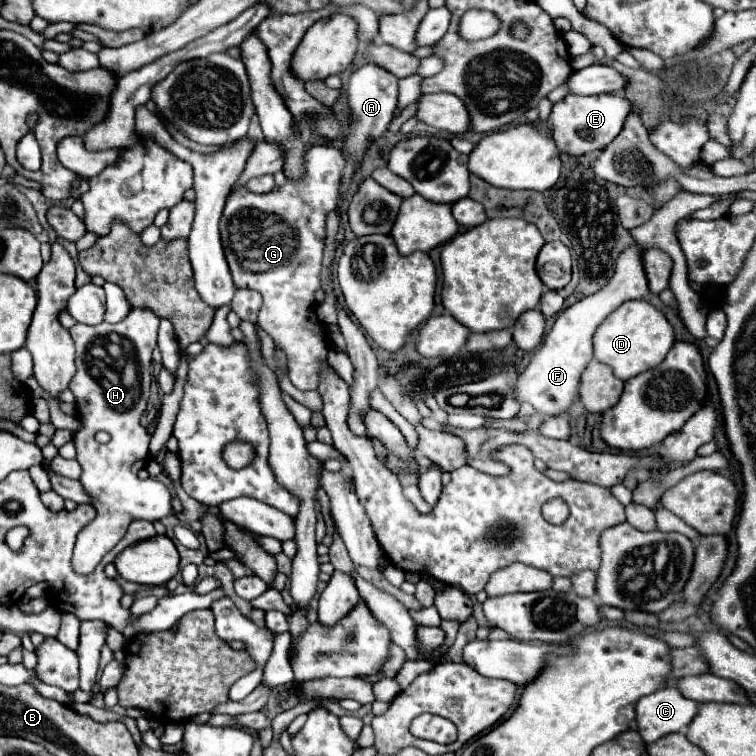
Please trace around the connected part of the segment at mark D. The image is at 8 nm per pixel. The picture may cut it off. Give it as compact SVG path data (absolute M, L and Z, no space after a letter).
M644 299L622 303L594 333L594 357L600 363L610 365L614 369L614 375L618 375L618 379L622 381L636 377L646 369L658 367L672 345L674 329L668 323L666 315Z

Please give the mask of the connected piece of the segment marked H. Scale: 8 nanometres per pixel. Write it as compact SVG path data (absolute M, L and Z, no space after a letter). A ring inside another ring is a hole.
M132 309L126 319L122 319L116 325L100 323L100 325L74 325L70 329L70 335L76 343L76 373L70 381L70 391L76 397L76 419L82 423L78 431L74 431L74 445L76 445L76 461L82 467L80 483L86 491L86 495L92 499L92 507L96 509L94 521L90 521L80 533L74 547L74 571L80 575L88 575L94 571L94 567L102 561L102 557L114 549L114 545L124 537L128 525L138 519L156 521L168 515L174 515L174 509L170 505L170 491L164 483L156 479L145 480L138 477L138 471L148 461L148 445L150 435L140 425L140 417L146 409L148 397L150 397L150 381L152 381L152 349L156 347L156 335L158 335L158 323L160 319L148 311L148 309ZM96 431L108 431L112 435L110 443L106 445L94 445L94 433Z

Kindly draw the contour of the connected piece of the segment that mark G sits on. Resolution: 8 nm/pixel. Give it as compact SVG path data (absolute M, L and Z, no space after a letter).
M312 145L306 155L304 155L304 177L298 181L298 179L286 179L286 183L282 187L274 187L270 193L252 193L240 185L234 185L232 187L232 193L226 201L226 207L224 207L224 213L222 213L222 219L220 219L220 235L222 235L222 247L224 247L224 253L226 253L226 261L228 261L228 267L230 267L230 273L232 273L232 281L234 281L234 287L236 289L254 289L262 295L262 307L260 307L260 315L258 315L258 325L272 337L272 341L284 351L284 355L288 357L288 367L290 367L290 381L306 391L306 389L318 389L320 385L320 371L322 371L322 365L326 363L328 365L328 347L330 347L330 339L328 339L328 333L326 333L326 325L318 319L316 315L316 307L314 307L314 293L320 289L320 269L322 269L322 251L324 251L324 237L326 237L326 215L330 211L336 209L336 203L338 203L338 183L340 183L340 173L342 173L342 167L344 167L344 159L342 159L342 153L340 149L336 147L330 147L330 145Z

